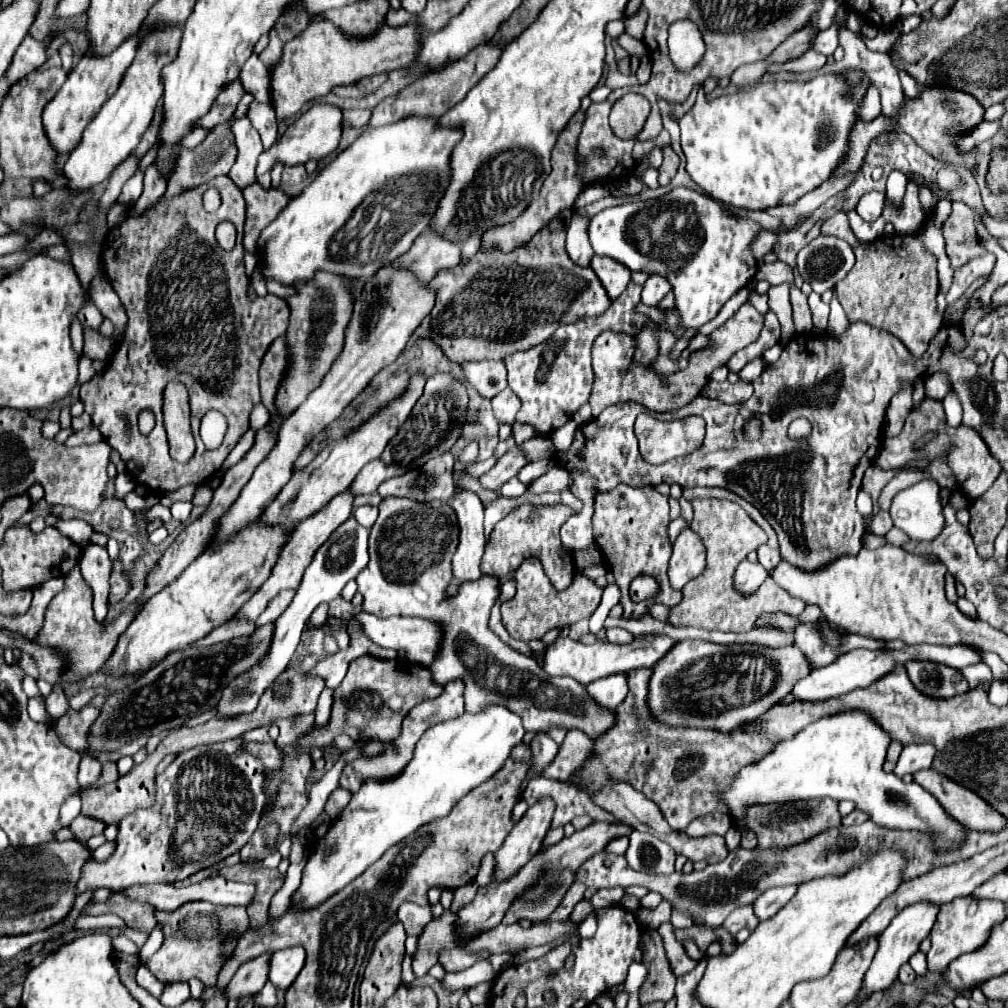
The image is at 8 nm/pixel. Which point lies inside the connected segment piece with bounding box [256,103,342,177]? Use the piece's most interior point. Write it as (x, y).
(315, 134)

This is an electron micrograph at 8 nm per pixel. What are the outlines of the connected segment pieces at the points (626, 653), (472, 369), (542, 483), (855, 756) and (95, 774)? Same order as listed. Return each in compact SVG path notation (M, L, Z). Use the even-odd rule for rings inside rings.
M644 635L644 637L636 637L630 645L616 645L616 643L594 643L594 645L584 645L580 641L572 641L568 637L558 639L554 645L550 645L548 653L546 653L546 663L544 669L548 675L568 675L572 679L576 679L582 685L588 685L596 679L602 679L606 675L614 675L614 673L626 673L630 669L636 667L652 667L658 659L662 659L662 655L668 653L668 649L674 645L674 639L666 637L666 635Z
M466 361L460 363L462 373L482 397L492 399L506 389L506 367L502 361Z
M552 467L528 485L530 493L560 493L569 488L569 472L564 467Z
M846 711L824 717L792 739L778 741L776 747L762 759L744 765L732 779L732 785L718 793L718 799L728 809L730 821L742 833L742 847L754 849L758 837L746 825L748 807L754 805L794 805L806 799L832 797L836 801L852 801L858 811L868 813L870 821L878 827L898 831L916 829L934 837L932 851L946 853L956 851L968 835L956 819L946 815L944 807L918 783L904 783L894 773L882 771L890 737L872 721L864 711Z
M82 757L80 761L80 773L78 773L78 783L82 787L90 787L92 783L96 783L102 775L102 765L98 759L86 759Z

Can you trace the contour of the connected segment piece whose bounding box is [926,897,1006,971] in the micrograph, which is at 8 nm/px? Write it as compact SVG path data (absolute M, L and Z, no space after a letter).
M960 897L946 905L940 905L936 923L930 931L932 949L928 951L928 969L944 971L952 959L972 949L978 949L986 943L994 923L1000 923L1006 917L1006 905L1000 901L976 901L972 897Z

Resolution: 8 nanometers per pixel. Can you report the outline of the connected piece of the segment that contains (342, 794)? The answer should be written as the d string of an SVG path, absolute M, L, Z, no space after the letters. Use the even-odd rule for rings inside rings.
M338 787L338 789L334 789L334 791L330 793L324 809L326 809L326 813L328 813L330 817L336 817L338 811L344 809L344 805L346 805L348 801L350 801L350 793L344 791L344 787Z

